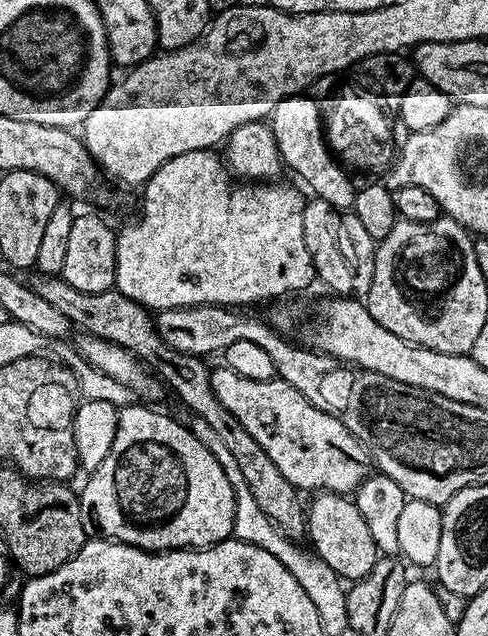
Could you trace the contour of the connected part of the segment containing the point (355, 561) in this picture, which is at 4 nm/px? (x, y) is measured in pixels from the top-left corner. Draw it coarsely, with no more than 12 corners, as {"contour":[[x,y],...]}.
{"contour":[[320,492],[306,509],[315,555],[344,581],[381,558],[354,499]]}

